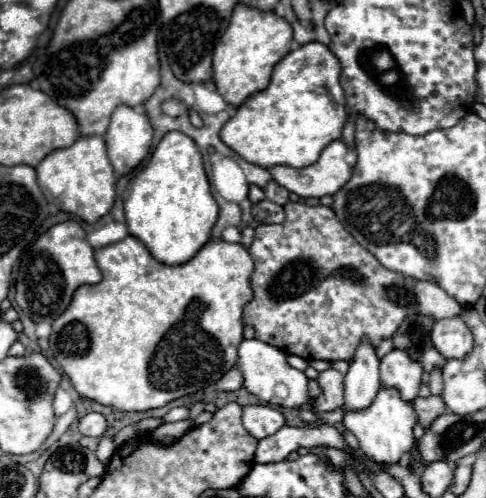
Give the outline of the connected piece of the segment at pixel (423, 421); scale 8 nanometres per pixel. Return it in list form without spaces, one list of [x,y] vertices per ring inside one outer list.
[[[430,395],[430,397],[426,397],[426,399],[416,397],[416,399],[412,401],[412,405],[414,405],[414,409],[416,409],[418,423],[420,423],[424,429],[428,429],[428,427],[432,425],[432,421],[446,411],[446,405],[444,405],[442,397],[434,397],[434,395]]]

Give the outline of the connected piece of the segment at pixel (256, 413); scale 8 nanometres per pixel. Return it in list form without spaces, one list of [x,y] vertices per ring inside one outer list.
[[[248,405],[248,407],[244,407],[242,421],[244,421],[246,431],[256,439],[264,439],[264,437],[276,433],[276,429],[280,429],[286,423],[282,411],[272,407],[272,405]]]

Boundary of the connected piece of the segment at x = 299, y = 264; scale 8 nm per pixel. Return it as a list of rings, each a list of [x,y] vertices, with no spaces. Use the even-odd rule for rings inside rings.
[[[288,201],[284,213],[286,219],[280,225],[258,225],[254,241],[248,247],[248,253],[254,259],[254,273],[250,277],[254,297],[244,307],[242,323],[254,329],[256,339],[306,361],[344,359],[350,363],[360,343],[368,341],[372,347],[378,347],[382,339],[390,339],[396,333],[404,317],[428,315],[434,321],[440,321],[460,315],[460,303],[436,283],[404,277],[402,273],[382,267],[376,257],[340,225],[332,207],[310,207],[306,203]]]

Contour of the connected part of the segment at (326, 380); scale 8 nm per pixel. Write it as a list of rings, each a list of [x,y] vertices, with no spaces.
[[[328,369],[318,375],[318,383],[322,393],[316,399],[314,409],[316,411],[340,409],[344,405],[344,375],[336,369]]]

